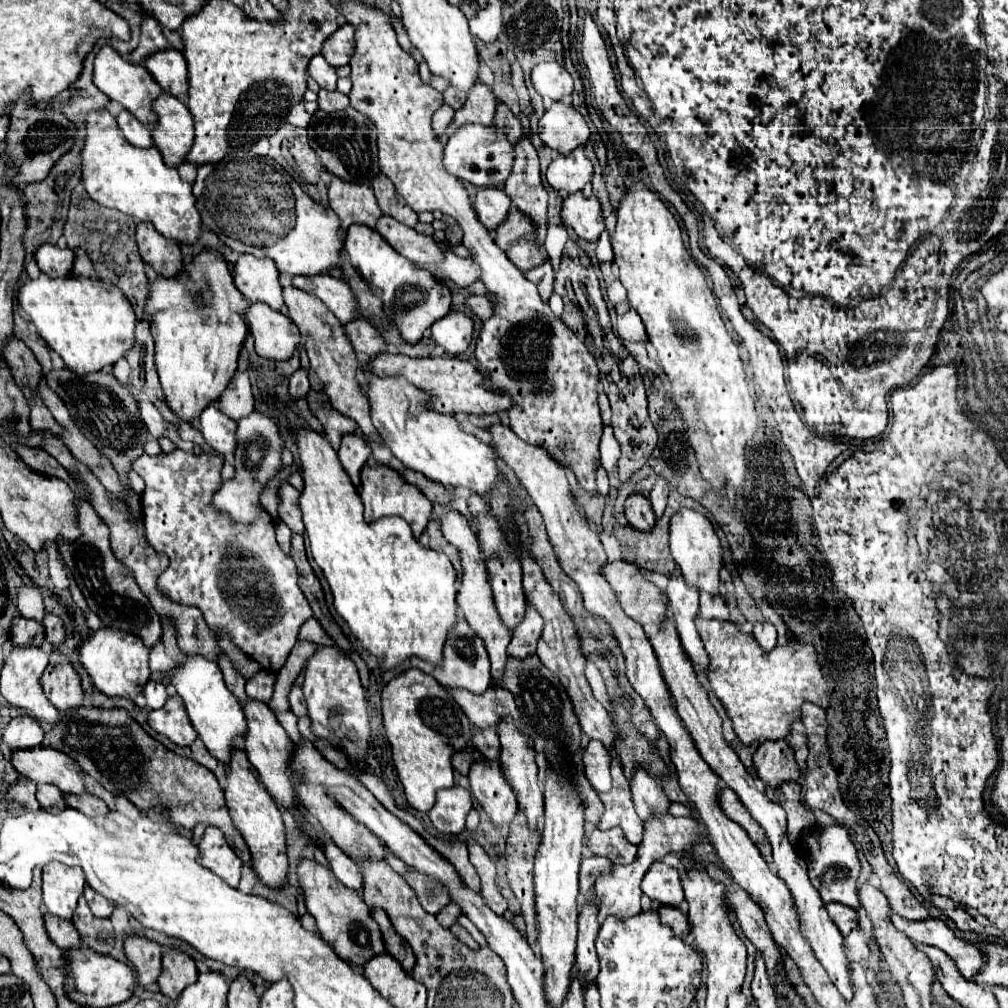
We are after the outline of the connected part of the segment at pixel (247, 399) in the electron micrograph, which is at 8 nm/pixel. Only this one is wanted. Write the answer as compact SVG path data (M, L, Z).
M238 370L232 376L232 382L222 392L222 396L218 398L218 402L220 402L218 404L220 410L224 410L224 414L228 414L228 418L240 420L240 418L248 416L254 410L254 398L252 398L248 374Z

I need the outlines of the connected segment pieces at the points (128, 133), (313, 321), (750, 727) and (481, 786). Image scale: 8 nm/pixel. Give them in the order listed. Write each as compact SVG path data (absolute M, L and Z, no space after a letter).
M90 110L82 146L82 184L88 196L100 206L116 208L142 222L152 222L166 238L192 244L200 236L200 214L194 206L196 198L192 186L180 180L176 168L164 164L160 152L152 144L150 128L128 114L128 110L118 114L118 124L108 110Z
M294 286L284 288L284 302L290 308L290 318L298 326L302 334L302 346L306 348L306 354L310 358L310 370L308 370L310 388L324 392L330 398L332 408L352 418L360 426L364 436L376 436L378 432L370 420L368 398L362 394L360 382L356 382L356 370L360 370L360 362L344 334L342 322L316 296L296 290Z
M696 616L696 630L704 642L704 648L708 652L710 664L708 664L708 684L710 694L722 704L726 716L732 720L732 728L742 744L752 744L756 740L784 740L790 732L790 724L800 718L800 706L802 702L810 700L820 704L822 708L828 706L828 684L820 672L820 664L816 660L816 652L812 646L800 646L800 644L786 644L776 646L776 650L764 654L758 646L758 642L752 638L752 634L742 632L732 622L720 622L720 620L704 620Z
M474 762L468 780L472 796L488 814L490 822L494 826L508 826L518 812L518 802L504 780L500 762Z

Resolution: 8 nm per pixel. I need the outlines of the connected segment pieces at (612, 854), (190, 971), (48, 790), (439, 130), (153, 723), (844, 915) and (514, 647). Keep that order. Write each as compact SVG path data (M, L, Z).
M594 828L588 836L588 848L596 854L596 856L606 856L610 858L614 864L632 864L634 856L636 856L636 846L632 846L620 828L610 828L610 830L598 830Z
M168 950L162 956L162 974L158 978L158 986L166 998L170 1000L180 998L182 990L194 984L196 978L198 978L198 970L188 954L180 950Z
M40 784L36 790L36 800L48 812L62 812L68 806L64 800L64 794L52 784Z
M440 106L436 112L434 112L434 116L432 116L432 128L434 128L434 132L436 132L436 136L442 136L444 134L444 130L448 128L448 124L452 122L452 118L454 118L454 110L450 108L450 106Z
M176 696L168 698L164 708L148 714L148 726L158 734L168 736L168 740L178 746L190 746L198 738L196 730L188 722L188 714L184 714L184 704Z
M830 902L830 904L826 904L826 910L828 910L832 922L842 932L842 936L848 936L848 932L858 926L858 916L848 906L838 904L838 902Z
M528 608L524 622L520 622L520 626L512 632L508 656L516 658L516 660L524 660L524 658L536 654L536 642L540 638L540 630L542 630L540 614L536 614L536 610Z

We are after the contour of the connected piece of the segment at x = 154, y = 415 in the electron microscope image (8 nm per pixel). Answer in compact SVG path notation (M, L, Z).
M140 402L140 410L142 410L142 418L144 418L144 424L148 426L148 432L158 440L164 436L166 432L166 424L160 416L160 412L156 410L156 406L152 402Z

